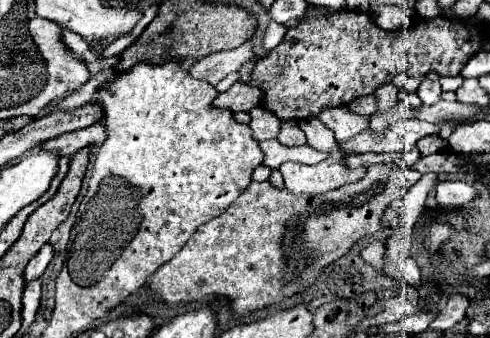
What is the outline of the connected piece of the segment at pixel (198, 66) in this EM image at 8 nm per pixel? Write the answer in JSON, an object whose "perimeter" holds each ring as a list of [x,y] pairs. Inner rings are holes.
{"perimeter":[[[246,41],[244,45],[230,49],[230,51],[220,51],[220,53],[212,53],[200,61],[196,61],[190,67],[190,75],[196,79],[204,79],[210,85],[216,85],[218,81],[222,81],[228,73],[238,71],[240,65],[244,65],[246,61],[252,59],[252,43]]]}

